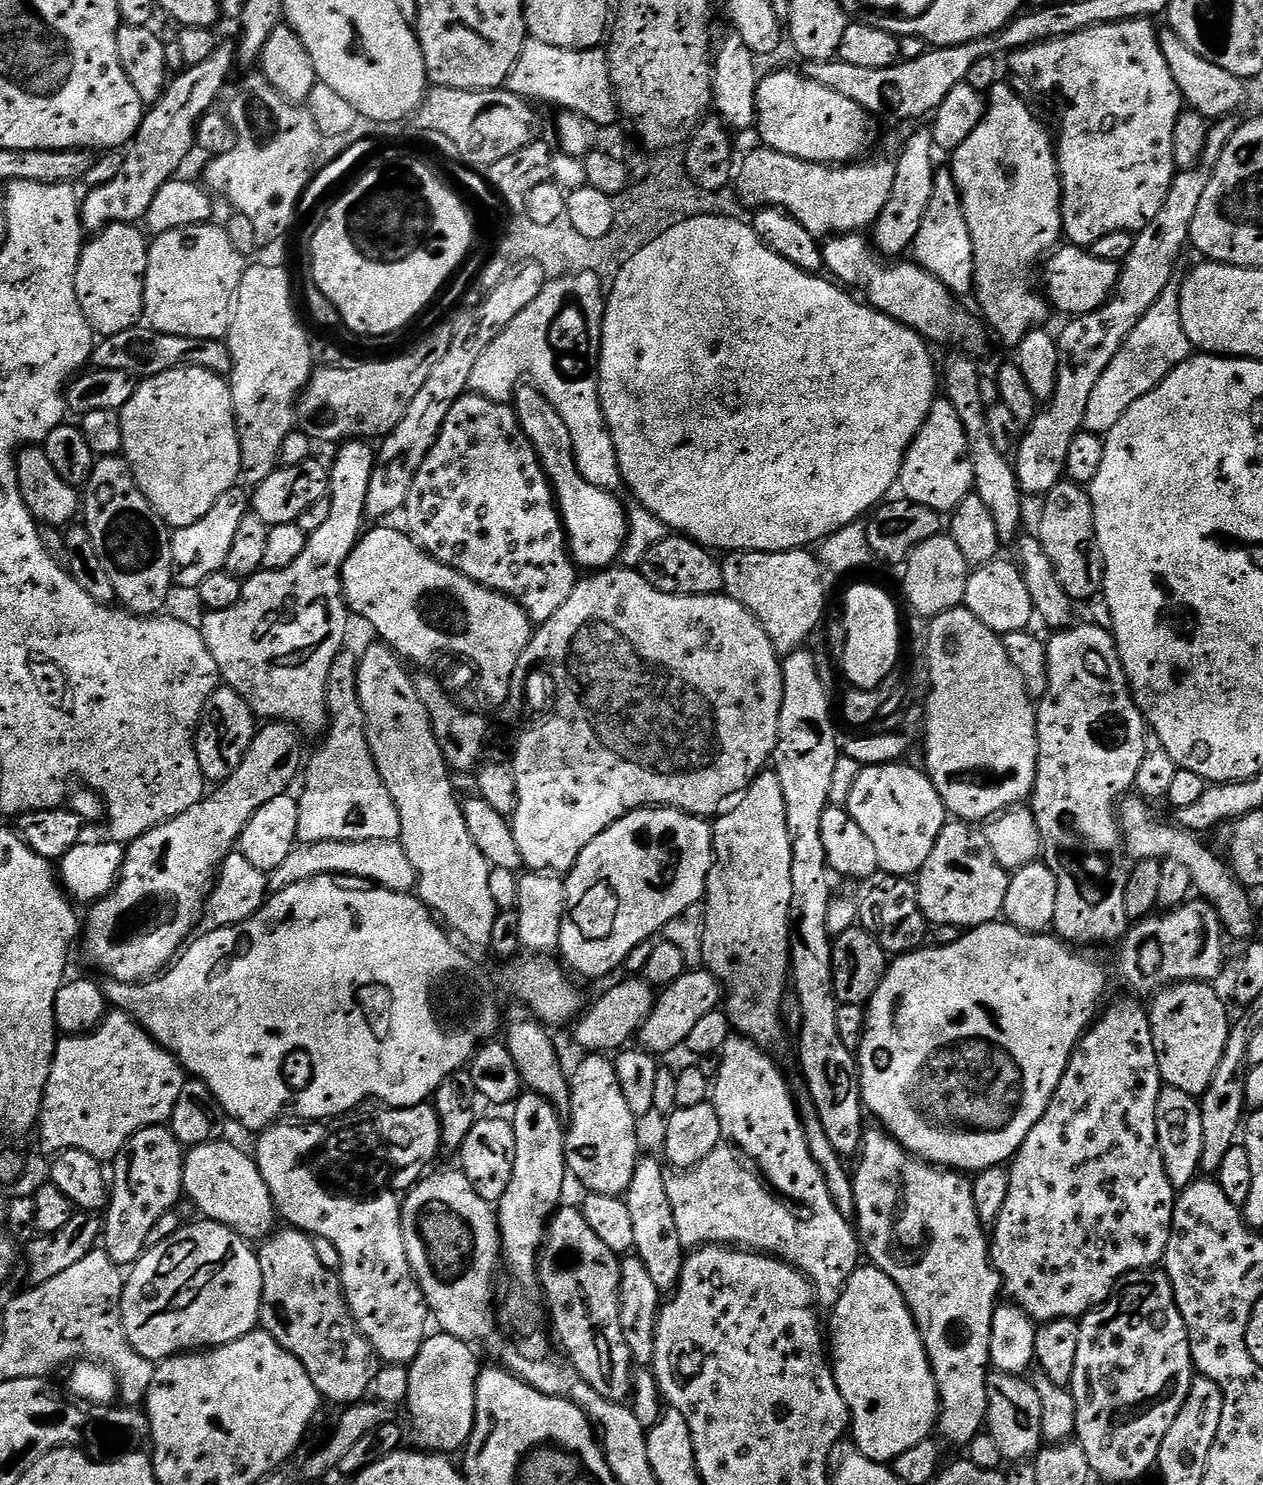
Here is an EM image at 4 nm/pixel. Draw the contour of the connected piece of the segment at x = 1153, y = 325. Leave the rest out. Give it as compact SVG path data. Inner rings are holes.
M1169 286L1142 314L1109 365L1102 370L1098 382L1094 382L1094 390L1090 390L1090 400L1086 406L1084 428L1097 434L1109 432L1138 398L1157 388L1193 352L1180 313L1180 288Z

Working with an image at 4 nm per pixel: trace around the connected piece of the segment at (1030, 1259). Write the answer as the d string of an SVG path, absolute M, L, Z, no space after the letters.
M1120 1000L1108 1008L1108 1013L1101 1015L1080 1039L1072 1056L1068 1060L1066 1070L1062 1074L1062 1082L1056 1087L1048 1109L1042 1118L1030 1130L1026 1142L1017 1150L1008 1171L1008 1193L1001 1200L996 1216L996 1229L990 1232L990 1255L992 1265L1000 1275L1002 1292L1011 1303L1017 1304L1027 1316L1036 1322L1050 1320L1070 1320L1083 1318L1087 1312L1099 1308L1114 1289L1123 1281L1129 1272L1152 1270L1163 1261L1166 1246L1170 1242L1170 1230L1174 1218L1174 1206L1178 1189L1170 1182L1163 1165L1162 1150L1159 1149L1158 1126L1155 1111L1158 1108L1159 1094L1162 1089L1160 1071L1158 1070L1158 1054L1154 1050L1152 1025L1146 1008L1134 1000Z

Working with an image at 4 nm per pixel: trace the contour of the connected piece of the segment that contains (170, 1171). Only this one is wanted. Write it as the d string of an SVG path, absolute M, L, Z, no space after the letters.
M164 1126L141 1128L115 1157L116 1181L110 1184L107 1220L102 1226L102 1248L115 1264L131 1266L144 1255L148 1235L182 1196L186 1152Z

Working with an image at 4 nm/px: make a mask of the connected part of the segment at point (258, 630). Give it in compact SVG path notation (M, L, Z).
M353 438L335 449L336 461L330 464L328 473L330 518L308 536L306 550L302 550L300 557L282 570L261 570L247 577L238 602L226 610L205 611L204 624L199 625L210 654L214 654L221 681L247 700L257 717L268 722L295 724L304 734L323 733L330 723L328 675L334 658L345 647L344 635L348 632L350 617L340 570L365 531L366 490L370 490L370 478L376 465L377 449L368 444L371 443L367 439Z

